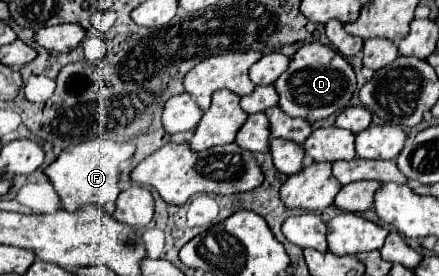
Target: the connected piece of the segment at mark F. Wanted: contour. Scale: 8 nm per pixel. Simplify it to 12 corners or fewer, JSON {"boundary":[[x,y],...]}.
{"boundary":[[94,138],[44,174],[68,212],[114,212],[118,164],[134,144]]}

